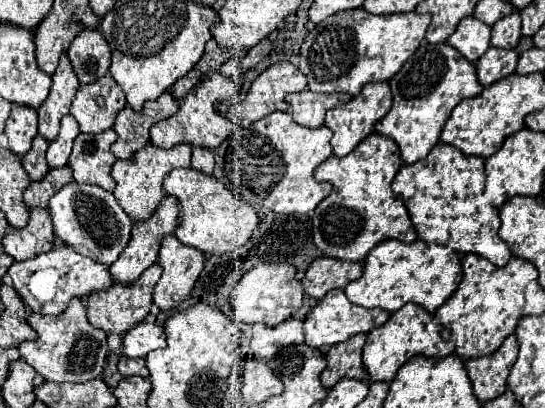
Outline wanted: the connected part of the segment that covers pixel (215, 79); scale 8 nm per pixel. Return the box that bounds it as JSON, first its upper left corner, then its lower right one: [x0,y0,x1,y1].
[150,72,238,150]

